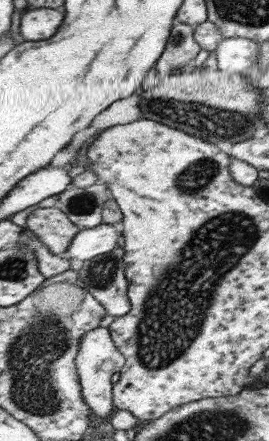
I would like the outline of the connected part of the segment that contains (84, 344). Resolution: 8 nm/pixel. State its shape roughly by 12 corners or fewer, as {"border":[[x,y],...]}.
{"border":[[106,327],[86,331],[81,396],[96,422],[112,411],[110,375],[123,366]]}

